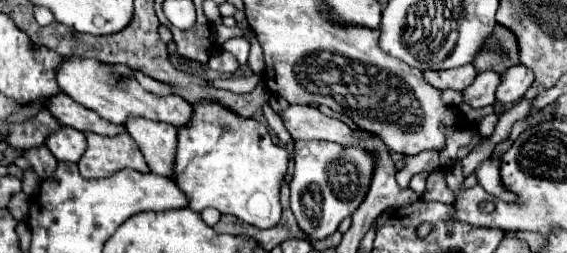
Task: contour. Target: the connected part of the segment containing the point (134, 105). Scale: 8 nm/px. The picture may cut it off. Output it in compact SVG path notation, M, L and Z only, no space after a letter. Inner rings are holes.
M66 59L58 69L58 85L62 93L70 95L74 101L82 103L84 107L96 111L100 117L108 119L110 123L126 125L128 119L146 117L150 121L162 121L170 123L174 127L182 127L192 119L192 105L182 101L180 97L168 95L158 97L146 89L134 79L132 69L124 65L102 65L94 59Z

